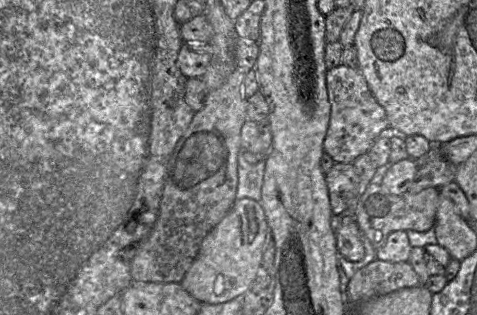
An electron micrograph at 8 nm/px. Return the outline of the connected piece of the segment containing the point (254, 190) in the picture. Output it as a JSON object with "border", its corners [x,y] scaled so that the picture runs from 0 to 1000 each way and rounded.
{"border":[[[507,479],[501,486],[495,635],[530,632],[545,641],[553,540],[556,508],[537,521],[522,521],[509,505]]]}

